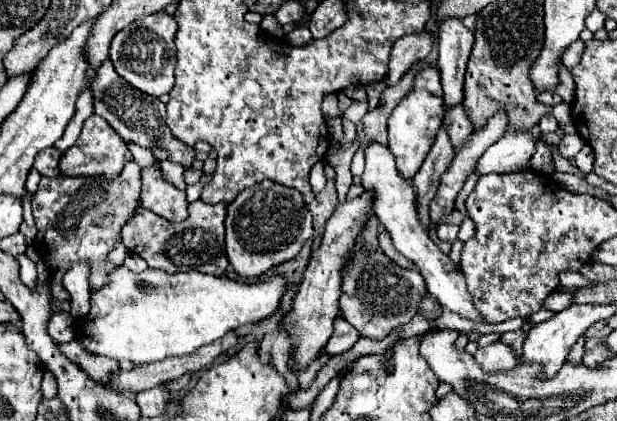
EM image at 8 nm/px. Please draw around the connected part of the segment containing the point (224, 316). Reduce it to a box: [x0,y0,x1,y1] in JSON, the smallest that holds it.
[78,265,288,365]

